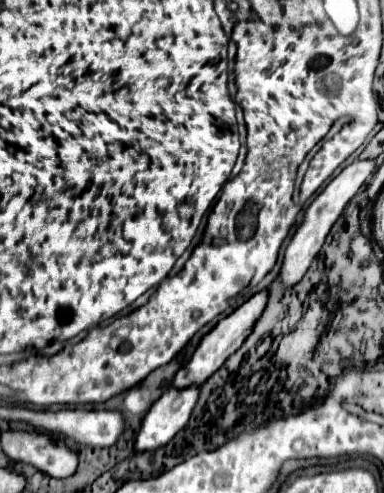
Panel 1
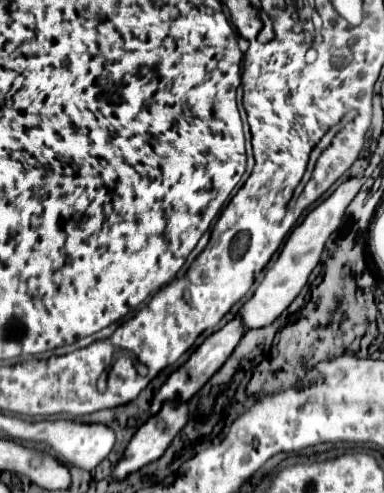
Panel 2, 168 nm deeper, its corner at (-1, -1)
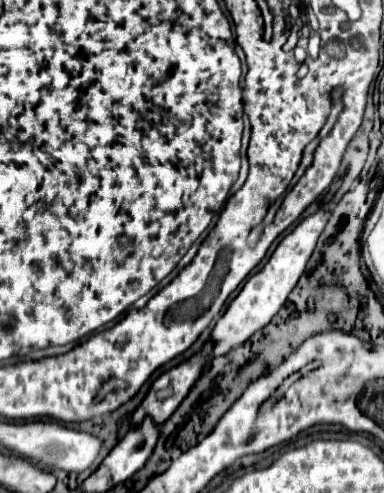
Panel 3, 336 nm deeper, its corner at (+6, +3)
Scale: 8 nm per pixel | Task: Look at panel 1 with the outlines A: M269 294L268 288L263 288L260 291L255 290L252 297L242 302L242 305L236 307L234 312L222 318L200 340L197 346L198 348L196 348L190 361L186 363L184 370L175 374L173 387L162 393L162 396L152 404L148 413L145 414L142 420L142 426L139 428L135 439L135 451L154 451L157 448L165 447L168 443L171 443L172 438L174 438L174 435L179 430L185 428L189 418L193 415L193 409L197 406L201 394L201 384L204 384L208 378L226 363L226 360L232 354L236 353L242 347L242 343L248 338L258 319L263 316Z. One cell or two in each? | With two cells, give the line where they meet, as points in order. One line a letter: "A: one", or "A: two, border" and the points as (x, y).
A: two, border (200, 386), (192, 383), (181, 388), (173, 387)

